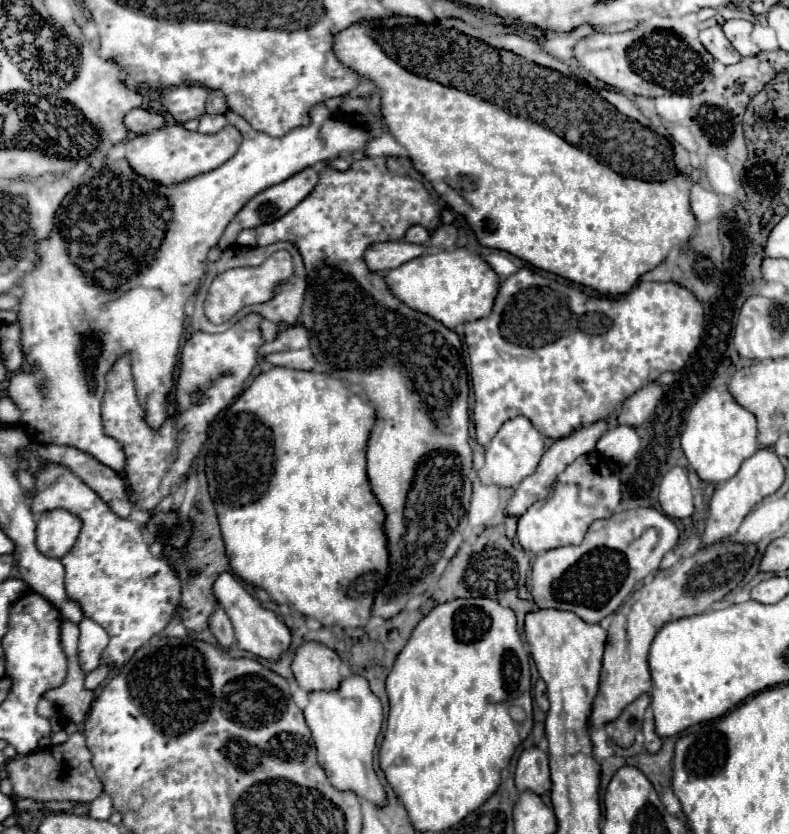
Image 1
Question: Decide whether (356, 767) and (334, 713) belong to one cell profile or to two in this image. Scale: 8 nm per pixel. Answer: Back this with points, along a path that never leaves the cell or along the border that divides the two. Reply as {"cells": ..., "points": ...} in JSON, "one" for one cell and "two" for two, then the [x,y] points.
{"cells":"one","points":[[343,764]]}

